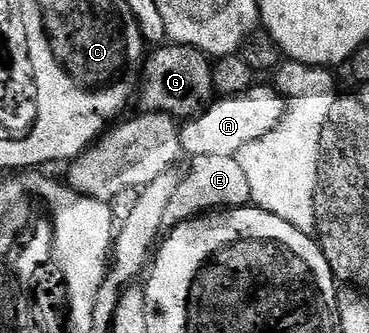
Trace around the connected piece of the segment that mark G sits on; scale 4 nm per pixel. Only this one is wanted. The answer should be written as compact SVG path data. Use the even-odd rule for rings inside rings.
M165 42L146 55L141 66L139 104L147 112L165 112L185 122L202 113L214 99L213 67L210 57L186 44Z

